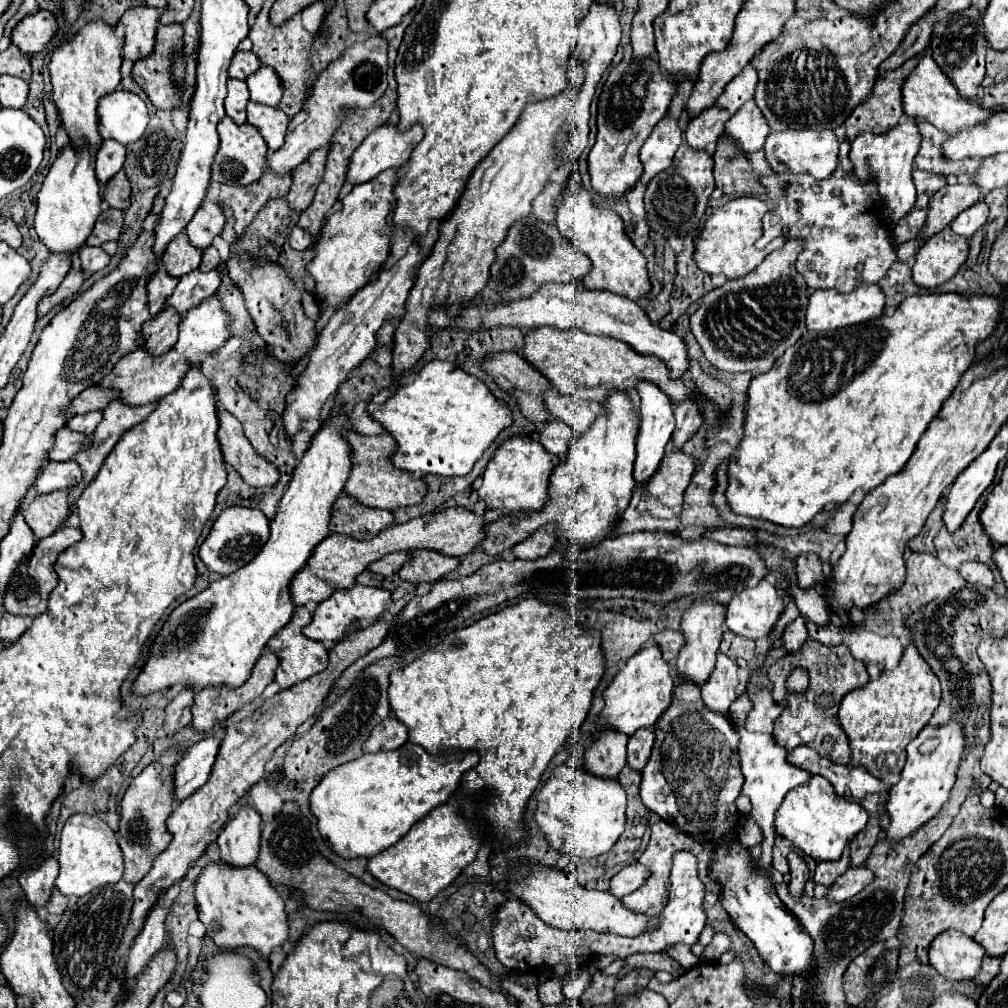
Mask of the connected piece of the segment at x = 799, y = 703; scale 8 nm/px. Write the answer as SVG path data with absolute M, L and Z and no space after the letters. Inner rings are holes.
M807 639L805 645L797 653L787 653L785 657L777 659L769 667L767 673L769 673L769 679L773 681L773 697L777 697L777 701L787 699L787 707L783 709L781 717L775 721L775 729L773 729L775 741L781 747L785 747L787 751L791 751L799 745L807 745L807 747L813 747L813 749L831 747L827 751L825 749L821 749L821 751L827 753L827 757L833 763L841 763L841 765L849 763L851 761L851 749L849 749L847 735L837 721L837 711L839 711L841 699L849 691L859 689L869 681L865 665L851 655L849 647L845 647L845 645L827 647L819 641ZM797 667L801 667L809 673L809 687L807 687L805 693L789 693L787 687L785 687L785 681L787 681L789 673Z

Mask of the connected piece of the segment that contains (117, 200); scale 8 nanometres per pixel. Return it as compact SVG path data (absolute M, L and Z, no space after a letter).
M119 171L115 177L111 177L105 185L105 191L103 191L103 199L111 207L121 209L121 211L125 211L129 207L129 195L131 195L131 185L129 185L123 171Z

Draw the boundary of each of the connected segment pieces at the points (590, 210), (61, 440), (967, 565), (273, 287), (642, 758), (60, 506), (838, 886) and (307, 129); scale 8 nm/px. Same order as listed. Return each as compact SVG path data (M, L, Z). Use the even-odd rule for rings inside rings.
M573 173L563 187L563 203L557 207L555 217L559 233L581 253L591 259L591 271L583 279L587 289L607 289L611 293L623 295L627 299L643 299L651 291L649 275L647 275L647 261L643 253L631 243L631 239L623 231L621 217L603 207L595 207L593 197L583 189L579 173Z
M63 427L55 433L55 445L47 453L47 459L49 461L69 461L73 457L73 453L77 453L77 449L81 449L81 445L85 445L85 441L89 441L87 435L69 433L69 429Z
M965 561L965 563L961 563L959 573L969 583L981 583L985 587L993 587L993 583L995 583L991 569L985 563L979 563L979 561Z
M233 257L229 259L227 269L233 281L241 287L247 311L255 321L263 341L273 347L273 355L279 361L301 361L311 351L317 339L315 321L309 319L301 307L303 291L297 289L297 285L287 277L287 273L283 273L279 265L267 263L265 259L261 259L261 263L253 263L253 259L249 257Z
M639 729L627 743L627 765L635 771L641 771L649 757L653 747L653 729Z
M51 491L45 495L37 495L31 503L21 507L21 513L35 533L37 539L53 535L63 521L69 517L71 507L65 501L65 491Z
M865 865L861 867L849 867L837 881L829 887L829 893L825 895L827 901L847 901L859 891L863 891L873 881L873 873Z
M381 35L367 37L365 41L355 43L345 49L345 53L335 59L313 83L313 97L309 97L309 105L297 117L289 121L285 133L285 145L275 153L267 155L265 171L275 177L283 177L291 173L299 163L303 163L311 151L325 147L341 121L341 109L347 107L369 107L373 105L387 89L387 41Z

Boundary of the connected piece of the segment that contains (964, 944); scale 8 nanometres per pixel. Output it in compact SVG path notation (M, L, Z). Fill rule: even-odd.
M957 929L939 933L929 947L929 963L943 975L955 981L971 981L981 969L985 949Z

